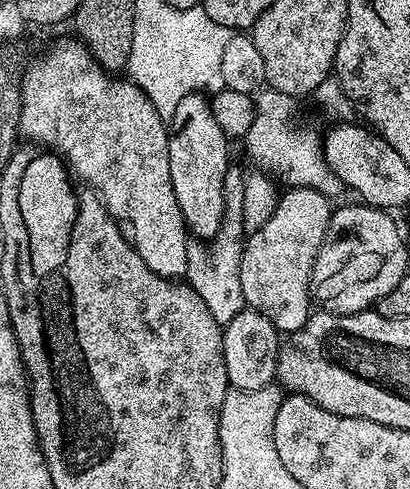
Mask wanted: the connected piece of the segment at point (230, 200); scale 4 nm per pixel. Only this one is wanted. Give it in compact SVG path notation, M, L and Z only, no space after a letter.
M230 173L222 185L224 216L216 236L207 245L200 241L189 242L186 249L186 282L198 293L198 297L202 297L202 301L206 301L210 317L221 325L238 317L238 313L246 307L242 293L242 253L246 242L242 219L244 178L243 174Z

